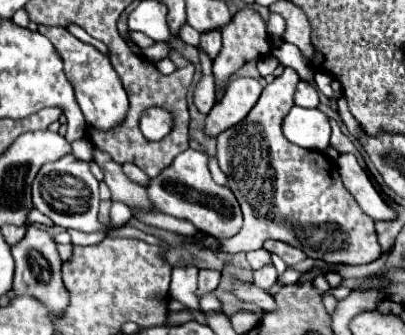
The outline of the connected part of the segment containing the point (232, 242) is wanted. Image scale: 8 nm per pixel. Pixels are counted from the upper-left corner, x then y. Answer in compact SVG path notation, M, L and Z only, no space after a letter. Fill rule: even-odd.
M285 69L279 77L275 77L273 83L269 83L257 105L251 109L251 113L231 129L223 131L217 137L217 161L221 171L227 175L227 187L237 197L241 211L243 211L243 227L241 233L221 241L219 249L221 253L247 253L255 251L263 245L267 239L283 241L287 245L299 247L309 259L321 259L325 263L343 263L343 265L363 265L371 263L381 255L381 247L377 243L375 235L375 223L371 217L367 217L357 201L351 197L351 193L345 189L337 165L319 151L307 151L293 143L289 143L281 131L283 117L293 107L293 93L295 85L299 83L299 75L293 69ZM263 203L273 205L273 215L263 217Z

